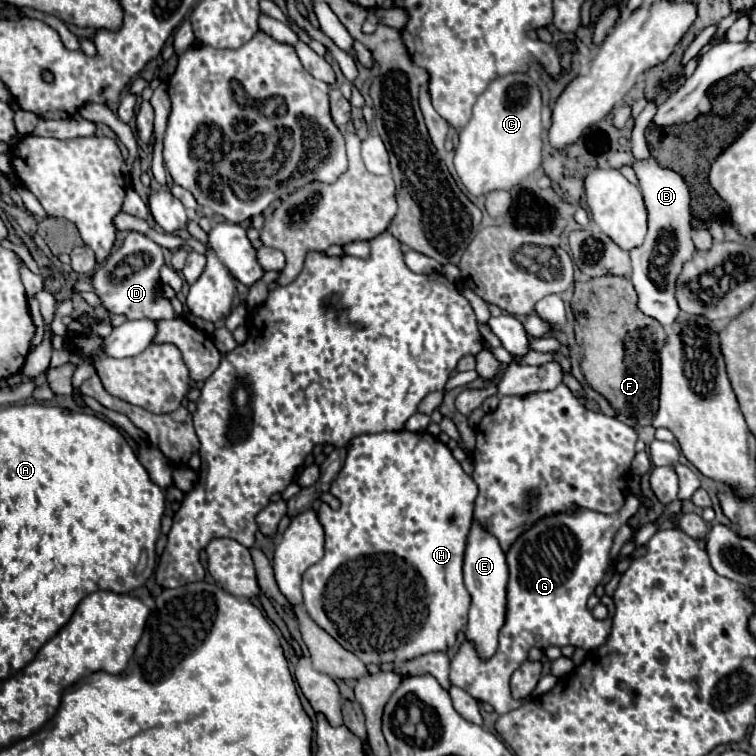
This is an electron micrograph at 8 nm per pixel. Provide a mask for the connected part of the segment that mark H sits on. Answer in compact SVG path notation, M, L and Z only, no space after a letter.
M398 430L398 432L380 432L380 434L360 434L354 436L346 444L346 462L336 476L336 480L330 484L330 494L340 500L340 508L332 510L328 504L320 504L318 508L318 520L326 534L324 544L324 558L310 566L304 572L302 580L302 594L304 594L304 608L308 616L326 630L334 640L338 640L346 650L356 654L364 664L382 664L382 662L406 662L420 654L428 652L446 652L458 638L458 632L466 626L466 616L470 608L470 594L464 586L462 578L462 566L464 566L464 550L466 540L472 528L472 512L474 512L474 500L478 496L476 482L462 470L460 462L452 456L450 448L442 444L436 436L430 432L410 432L410 430Z

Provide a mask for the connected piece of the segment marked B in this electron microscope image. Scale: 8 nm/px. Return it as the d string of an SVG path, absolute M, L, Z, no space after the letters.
M636 160L632 164L636 176L640 180L640 190L644 194L646 210L648 210L648 234L640 248L630 252L632 258L632 274L630 280L638 294L638 308L656 318L662 326L672 326L680 314L680 308L674 298L676 278L682 270L682 264L692 258L696 250L692 242L692 226L690 226L690 194L682 176L674 170L656 166L654 160Z

